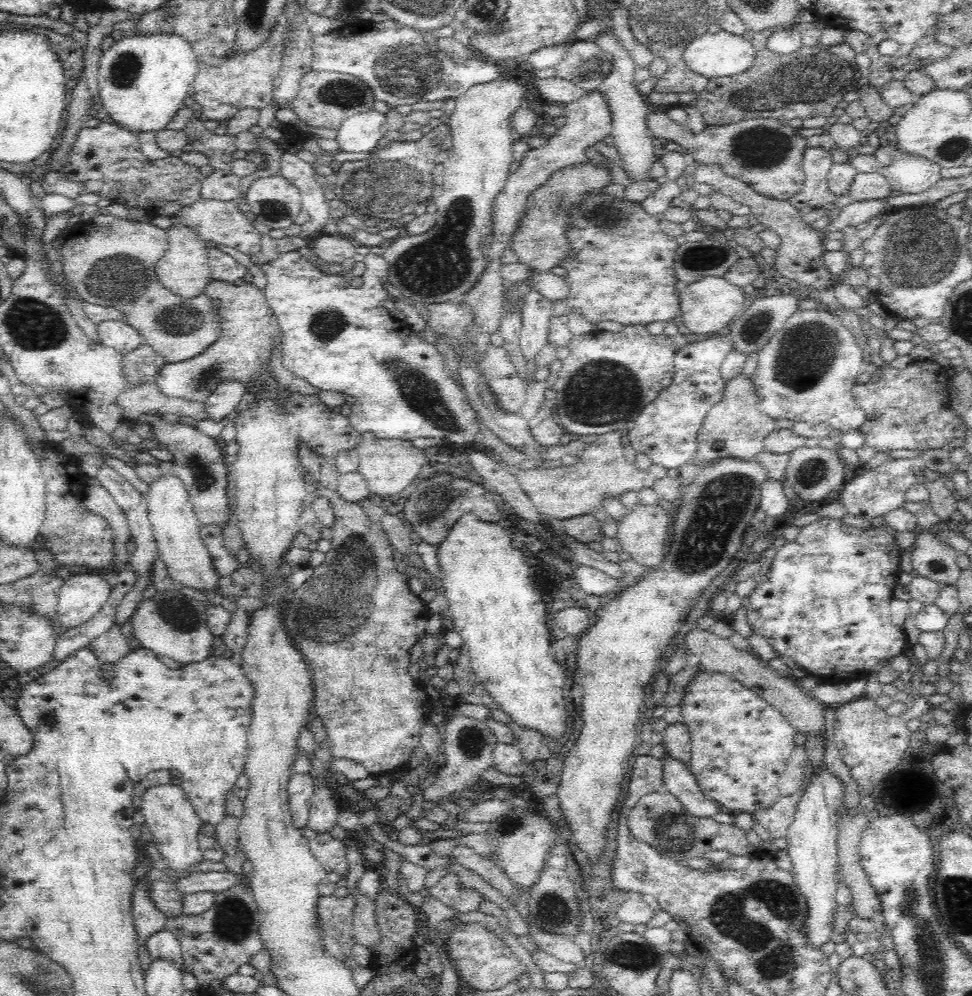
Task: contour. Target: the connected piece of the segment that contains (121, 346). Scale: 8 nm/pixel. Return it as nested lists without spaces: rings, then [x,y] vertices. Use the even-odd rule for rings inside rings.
[[[110,320],[98,326],[101,344],[126,357],[144,344],[141,334],[123,320]]]

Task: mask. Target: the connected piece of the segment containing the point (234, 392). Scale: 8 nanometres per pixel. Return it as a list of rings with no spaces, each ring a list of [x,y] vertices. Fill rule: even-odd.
[[[237,380],[220,382],[204,402],[205,418],[216,424],[226,424],[226,420],[230,420],[230,416],[238,408],[245,391],[244,384],[240,384]]]

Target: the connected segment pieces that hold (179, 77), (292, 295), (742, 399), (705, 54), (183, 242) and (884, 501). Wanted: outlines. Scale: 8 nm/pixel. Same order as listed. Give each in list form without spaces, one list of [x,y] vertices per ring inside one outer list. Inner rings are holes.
[[[164,31],[117,34],[114,44],[104,50],[100,58],[99,88],[103,106],[114,121],[122,124],[122,129],[135,133],[160,132],[166,129],[166,124],[172,121],[185,106],[186,98],[192,95],[193,85],[200,71],[199,58],[192,45],[184,37]]]
[[[296,251],[277,253],[275,258],[270,258],[269,262],[258,265],[259,270],[267,278],[267,287],[263,290],[268,305],[282,327],[284,331],[284,338],[282,345],[283,366],[290,370],[295,376],[304,378],[312,384],[314,388],[318,390],[336,390],[336,392],[342,392],[342,394],[353,396],[356,401],[350,407],[349,423],[352,430],[359,432],[361,435],[366,432],[372,434],[380,440],[414,440],[415,438],[434,438],[435,440],[445,443],[456,442],[456,444],[474,444],[472,436],[478,431],[478,425],[476,424],[477,415],[464,395],[464,391],[460,391],[458,386],[446,372],[444,368],[443,357],[436,350],[436,346],[430,345],[422,339],[420,339],[419,333],[410,329],[410,326],[404,322],[404,320],[396,320],[390,313],[390,310],[384,307],[385,299],[387,298],[387,292],[384,289],[384,283],[388,278],[389,264],[383,256],[374,255],[373,253],[368,256],[368,272],[364,272],[363,286],[359,289],[350,287],[344,280],[334,278],[332,276],[322,273],[322,270],[317,265],[299,255]]]
[[[744,371],[727,380],[724,398],[712,407],[710,414],[704,420],[702,432],[699,434],[700,448],[692,461],[700,459],[708,462],[726,455],[754,459],[764,450],[764,443],[769,433],[778,429],[776,418],[767,415],[760,408],[760,395],[756,391],[753,376],[746,376],[746,373],[748,372]]]
[[[726,10],[716,29],[704,36],[696,37],[683,52],[683,61],[689,70],[709,80],[721,77],[734,77],[747,72],[753,66],[756,52],[752,43],[742,36],[747,28],[731,10]]]
[[[176,224],[168,229],[168,246],[168,252],[155,266],[158,281],[168,289],[168,292],[182,300],[198,298],[213,281],[208,264],[206,242],[199,238],[195,230]]]
[[[892,459],[879,467],[859,471],[838,492],[835,498],[842,507],[845,516],[864,518],[868,524],[884,518],[890,512],[898,510],[906,502],[906,491],[916,483],[914,473],[911,471],[909,459]]]

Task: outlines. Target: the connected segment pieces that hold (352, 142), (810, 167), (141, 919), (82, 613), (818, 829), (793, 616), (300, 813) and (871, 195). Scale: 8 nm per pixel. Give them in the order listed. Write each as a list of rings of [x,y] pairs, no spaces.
[[[376,110],[360,114],[344,122],[335,139],[339,152],[362,154],[378,149],[380,141],[391,130],[387,116]]]
[[[808,146],[802,158],[803,185],[795,195],[787,198],[794,209],[812,211],[822,209],[824,204],[836,202],[838,195],[830,192],[828,174],[834,164],[831,152]]]
[[[147,877],[139,883],[135,882],[132,896],[132,916],[135,924],[135,941],[137,942],[137,957],[143,975],[152,968],[152,955],[148,952],[148,941],[152,934],[165,930],[167,918],[152,904],[147,893]]]
[[[98,573],[76,574],[60,590],[56,620],[68,632],[88,623],[108,601],[112,587]]]
[[[825,768],[818,776],[812,776],[804,785],[803,796],[798,804],[796,820],[788,830],[790,844],[788,853],[793,861],[795,883],[804,895],[807,915],[803,924],[803,935],[807,945],[813,950],[824,950],[836,936],[834,916],[838,910],[838,888],[840,888],[841,870],[837,863],[836,821],[839,798],[844,796],[842,782]]]
[[[820,520],[816,521],[815,523],[811,523],[810,525],[805,526],[799,535],[797,536],[797,539],[794,543],[786,543],[784,547],[778,548],[779,552],[777,553],[777,556],[774,558],[773,567],[770,568],[771,574],[769,575],[769,580],[766,584],[760,586],[757,590],[754,591],[754,593],[750,597],[750,605],[748,609],[748,623],[752,625],[752,629],[754,629],[756,635],[762,635],[763,637],[766,637],[768,639],[769,644],[773,647],[773,650],[776,653],[781,652],[783,656],[788,656],[788,658],[792,658],[794,661],[794,664],[796,664],[798,667],[801,667],[804,671],[808,672],[808,676],[813,678],[818,682],[818,684],[830,684],[830,685],[837,685],[849,681],[854,681],[860,678],[865,678],[867,674],[869,673],[870,668],[874,668],[882,658],[891,659],[893,656],[896,656],[897,654],[902,653],[902,650],[904,650],[904,646],[906,646],[907,639],[905,638],[905,634],[903,633],[903,629],[898,629],[898,627],[892,625],[890,623],[890,604],[892,603],[892,600],[894,599],[895,590],[894,588],[901,583],[901,550],[896,545],[896,542],[894,540],[894,537],[892,537],[894,533],[894,530],[891,528],[888,528],[887,526],[882,527],[881,529],[873,529],[873,527],[867,531],[861,531],[854,527],[846,526],[844,523],[840,520]]]
[[[309,774],[292,776],[287,786],[287,795],[291,823],[300,832],[308,829],[313,797],[312,777]]]
[[[859,172],[855,174],[848,194],[854,201],[865,201],[887,198],[892,191],[887,178],[880,173]]]

